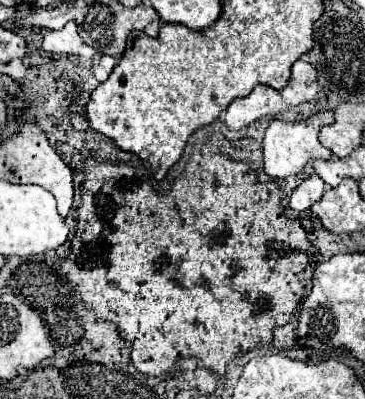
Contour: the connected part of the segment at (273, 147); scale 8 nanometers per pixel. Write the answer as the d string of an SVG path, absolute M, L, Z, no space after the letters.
M318 111L312 117L304 121L294 121L294 123L284 123L284 121L270 121L264 141L262 141L262 155L264 155L264 173L270 177L284 179L288 175L298 175L302 173L304 165L312 159L330 159L332 151L326 149L318 141L318 131L322 125L332 123L334 115L332 111Z

